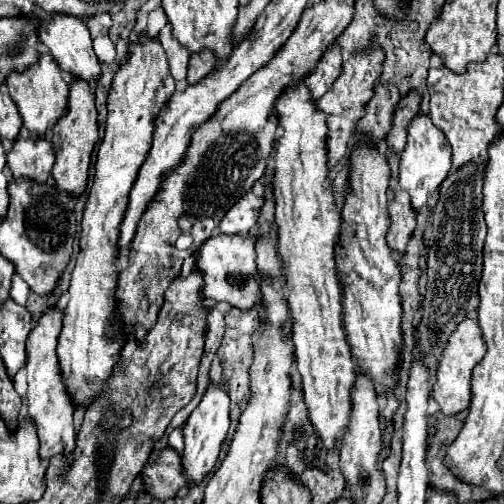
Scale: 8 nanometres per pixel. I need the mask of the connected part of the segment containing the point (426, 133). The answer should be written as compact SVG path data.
M417 114L409 128L407 128L407 146L401 154L401 164L399 164L399 186L409 192L411 204L415 210L427 204L429 192L435 192L439 184L445 180L447 172L451 170L451 144L447 144L445 134L435 128L431 118L427 114Z

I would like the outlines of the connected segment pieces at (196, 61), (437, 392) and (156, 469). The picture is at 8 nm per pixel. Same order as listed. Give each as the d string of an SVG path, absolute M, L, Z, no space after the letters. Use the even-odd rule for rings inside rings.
M197 52L189 58L189 70L187 70L187 82L195 84L203 76L207 76L215 68L215 56L211 52Z
M463 320L457 326L457 330L449 336L447 348L443 350L441 360L437 364L437 374L435 374L433 394L431 394L431 398L439 404L439 408L441 408L441 412L445 416L459 414L461 410L465 410L469 406L469 398L471 398L471 370L475 368L475 364L485 354L485 348L487 346L481 340L481 332L479 332L477 320Z
M153 450L149 460L141 470L143 490L155 500L169 500L185 486L185 476L181 472L181 456L171 450Z

